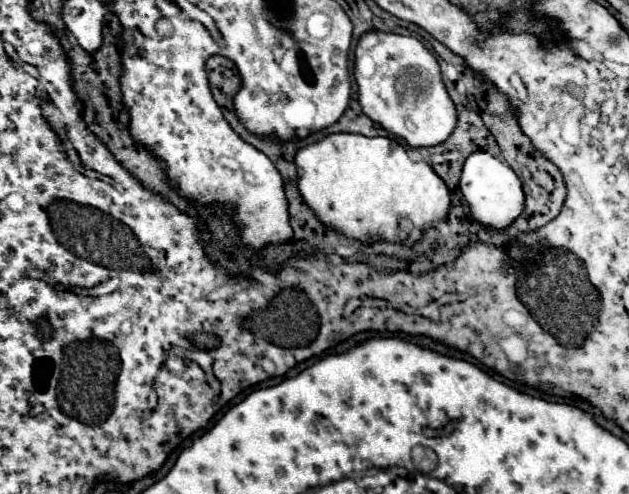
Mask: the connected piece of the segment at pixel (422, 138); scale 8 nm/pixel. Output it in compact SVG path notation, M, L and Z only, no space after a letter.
M368 31L360 37L355 49L354 79L358 85L358 103L362 113L378 123L382 129L404 139L410 147L434 147L446 141L457 124L455 105L440 77L440 67L434 55L414 37L396 33Z

